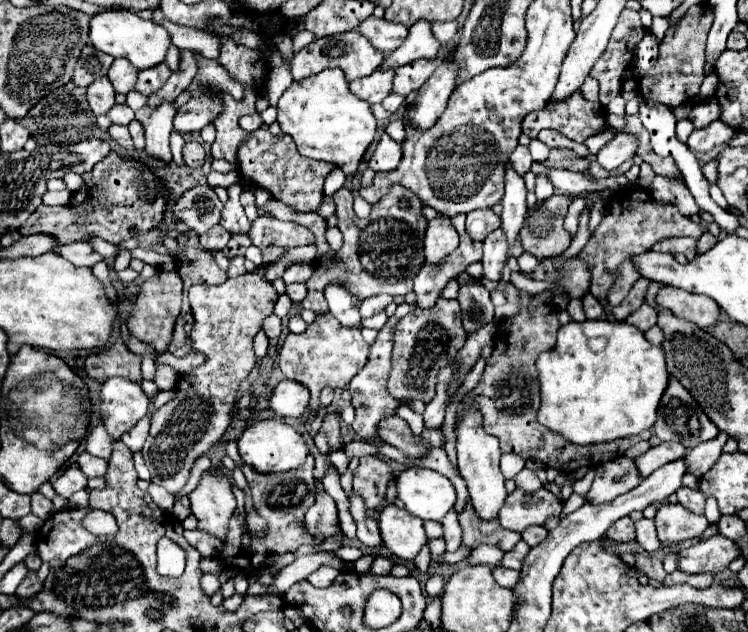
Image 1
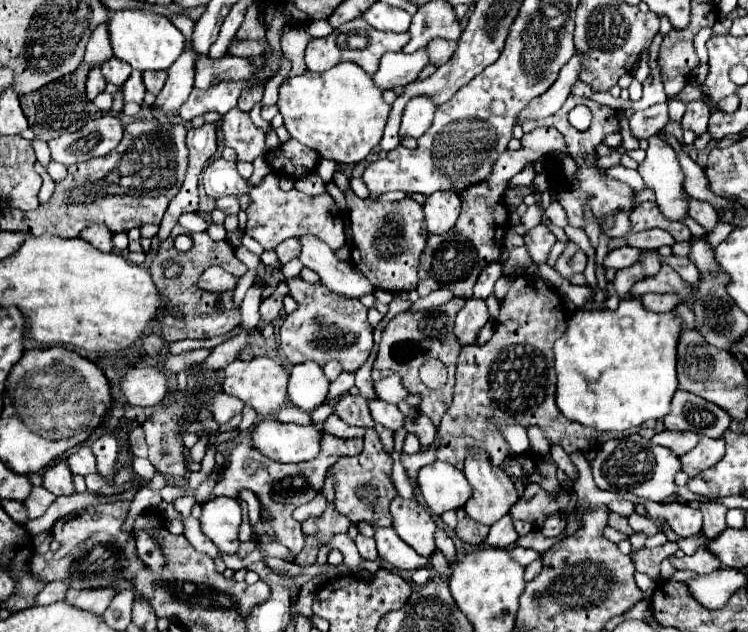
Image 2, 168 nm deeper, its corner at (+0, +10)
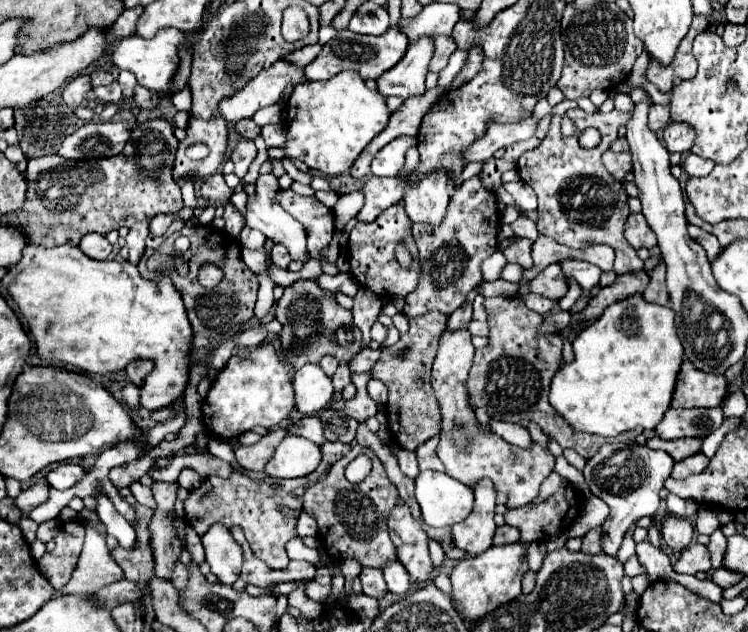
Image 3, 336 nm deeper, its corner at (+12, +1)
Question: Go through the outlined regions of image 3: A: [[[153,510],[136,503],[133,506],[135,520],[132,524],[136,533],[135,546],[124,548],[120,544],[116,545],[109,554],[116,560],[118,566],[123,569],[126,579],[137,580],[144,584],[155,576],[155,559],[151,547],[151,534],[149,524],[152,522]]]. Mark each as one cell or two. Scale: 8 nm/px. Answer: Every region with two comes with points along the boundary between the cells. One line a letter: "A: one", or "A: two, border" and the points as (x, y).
A: one

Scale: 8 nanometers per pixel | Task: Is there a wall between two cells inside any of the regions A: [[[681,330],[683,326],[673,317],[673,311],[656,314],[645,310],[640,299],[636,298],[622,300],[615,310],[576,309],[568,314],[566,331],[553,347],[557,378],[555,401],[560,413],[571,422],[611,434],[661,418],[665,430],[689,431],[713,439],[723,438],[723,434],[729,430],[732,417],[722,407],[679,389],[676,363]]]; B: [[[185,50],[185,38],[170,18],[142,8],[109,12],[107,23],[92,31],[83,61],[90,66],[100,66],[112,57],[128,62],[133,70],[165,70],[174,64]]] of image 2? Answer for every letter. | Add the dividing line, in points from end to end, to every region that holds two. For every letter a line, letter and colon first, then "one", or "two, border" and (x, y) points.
A: two, border (678, 388), (672, 394), (668, 413), (662, 418)
B: two, border (106, 24), (109, 40), (114, 56)

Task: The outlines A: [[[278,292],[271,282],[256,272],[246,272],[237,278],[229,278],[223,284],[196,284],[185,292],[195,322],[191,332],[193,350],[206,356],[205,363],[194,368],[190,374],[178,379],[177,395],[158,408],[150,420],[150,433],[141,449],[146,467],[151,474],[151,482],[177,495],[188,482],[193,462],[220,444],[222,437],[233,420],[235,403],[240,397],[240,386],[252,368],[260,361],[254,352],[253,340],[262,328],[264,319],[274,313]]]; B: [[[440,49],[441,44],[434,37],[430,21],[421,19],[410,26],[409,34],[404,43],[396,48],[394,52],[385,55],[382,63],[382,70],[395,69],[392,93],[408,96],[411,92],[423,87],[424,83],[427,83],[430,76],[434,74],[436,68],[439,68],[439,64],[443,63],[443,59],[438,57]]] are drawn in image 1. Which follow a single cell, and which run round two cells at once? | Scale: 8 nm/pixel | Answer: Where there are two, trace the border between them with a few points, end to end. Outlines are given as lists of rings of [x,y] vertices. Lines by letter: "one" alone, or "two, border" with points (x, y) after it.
A: one
B: two, border (437, 56), (431, 58), (421, 57), (395, 69)

